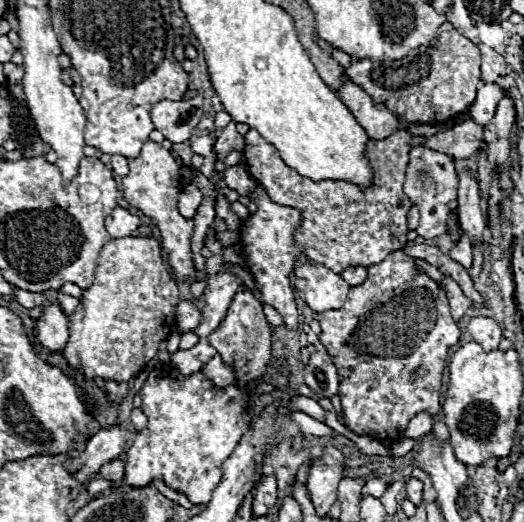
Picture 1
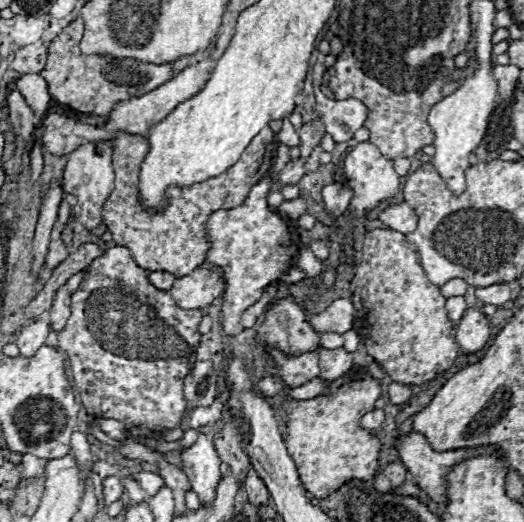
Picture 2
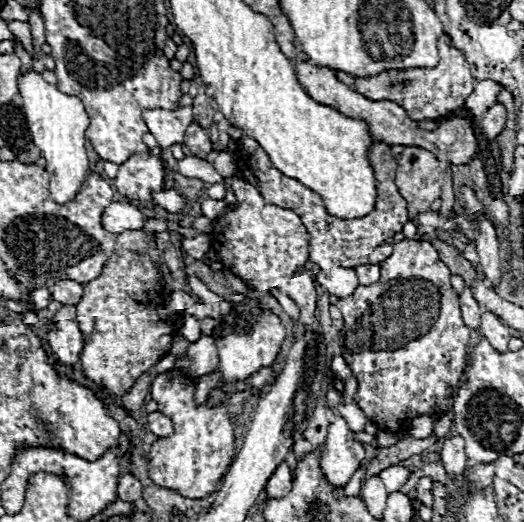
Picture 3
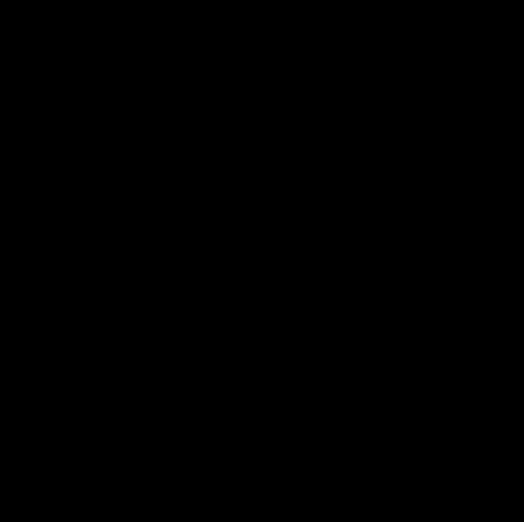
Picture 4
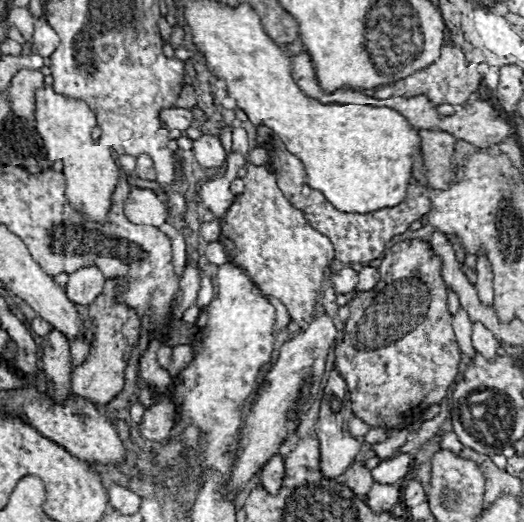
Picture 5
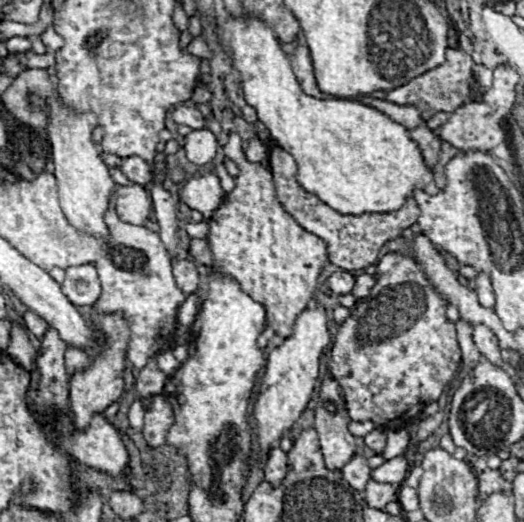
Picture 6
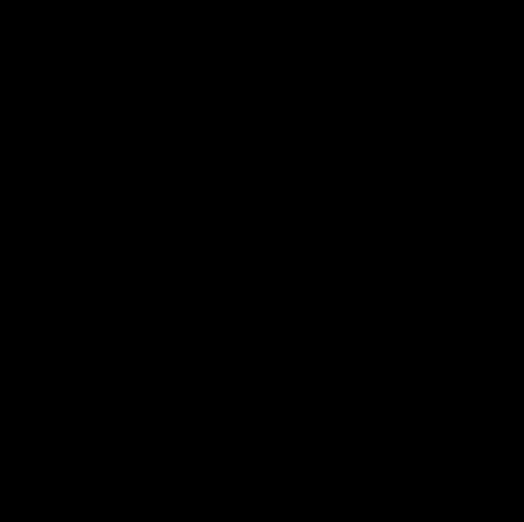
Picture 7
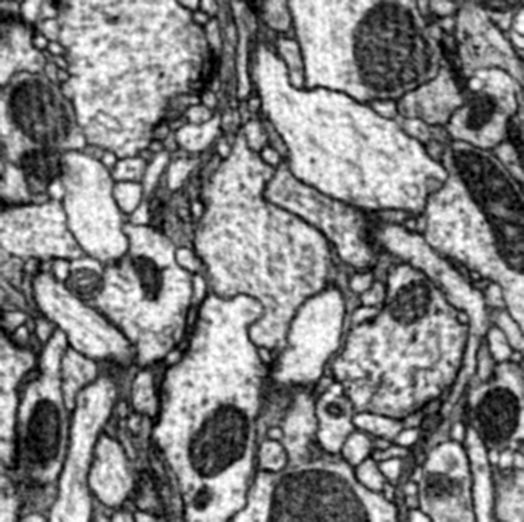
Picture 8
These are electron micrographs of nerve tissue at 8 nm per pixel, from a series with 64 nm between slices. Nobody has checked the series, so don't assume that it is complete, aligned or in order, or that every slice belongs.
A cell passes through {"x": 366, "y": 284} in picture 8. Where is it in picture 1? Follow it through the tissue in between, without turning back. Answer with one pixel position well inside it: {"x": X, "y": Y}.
{"x": 322, "y": 291}

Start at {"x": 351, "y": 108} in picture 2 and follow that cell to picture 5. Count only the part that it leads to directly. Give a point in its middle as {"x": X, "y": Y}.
{"x": 176, "y": 119}

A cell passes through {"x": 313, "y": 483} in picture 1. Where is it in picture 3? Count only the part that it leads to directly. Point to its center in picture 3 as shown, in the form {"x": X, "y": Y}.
{"x": 342, "y": 457}

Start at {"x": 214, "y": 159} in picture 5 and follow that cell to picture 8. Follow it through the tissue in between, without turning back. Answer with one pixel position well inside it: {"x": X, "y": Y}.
{"x": 197, "y": 138}

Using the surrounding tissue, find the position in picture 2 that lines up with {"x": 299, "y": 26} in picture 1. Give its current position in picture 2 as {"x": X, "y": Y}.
{"x": 228, "y": 24}

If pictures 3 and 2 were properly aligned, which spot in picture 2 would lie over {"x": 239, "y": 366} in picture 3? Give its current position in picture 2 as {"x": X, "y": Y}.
{"x": 299, "y": 375}

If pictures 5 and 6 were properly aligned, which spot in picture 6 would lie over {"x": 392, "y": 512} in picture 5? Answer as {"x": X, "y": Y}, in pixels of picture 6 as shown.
{"x": 389, "y": 515}

